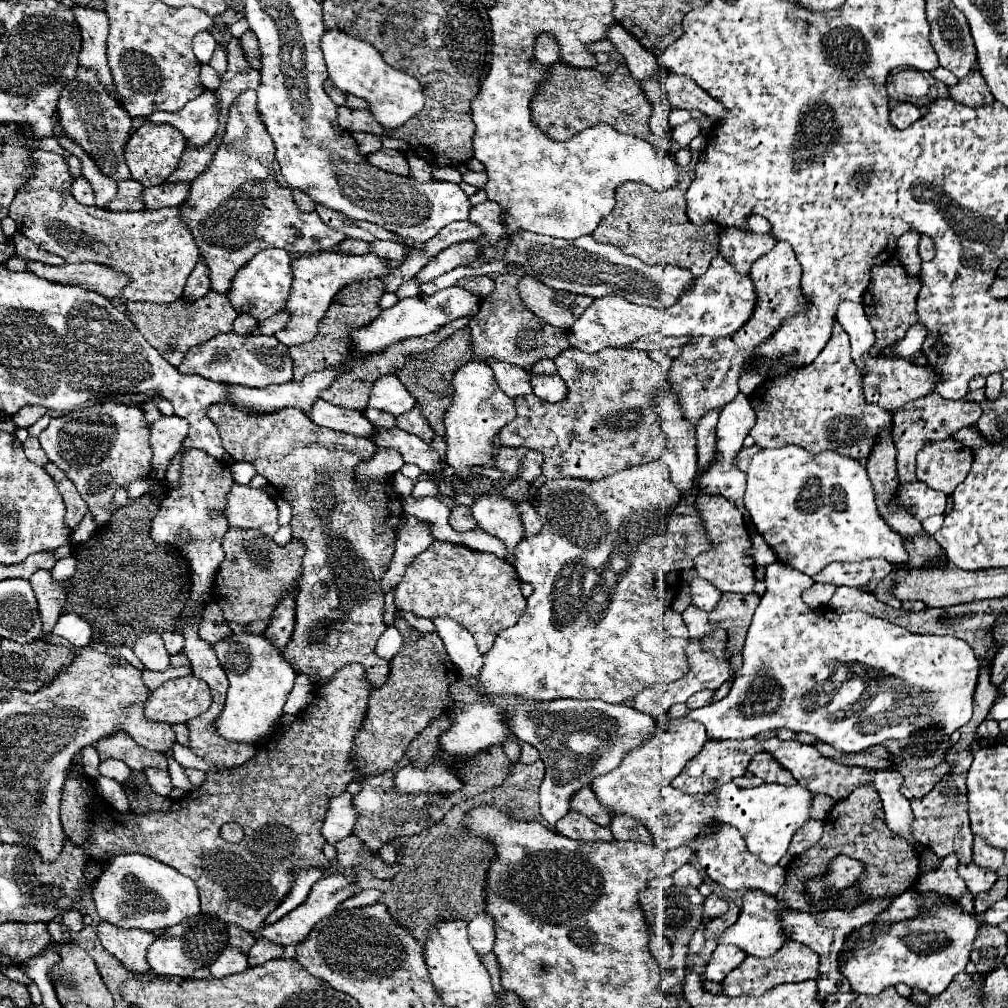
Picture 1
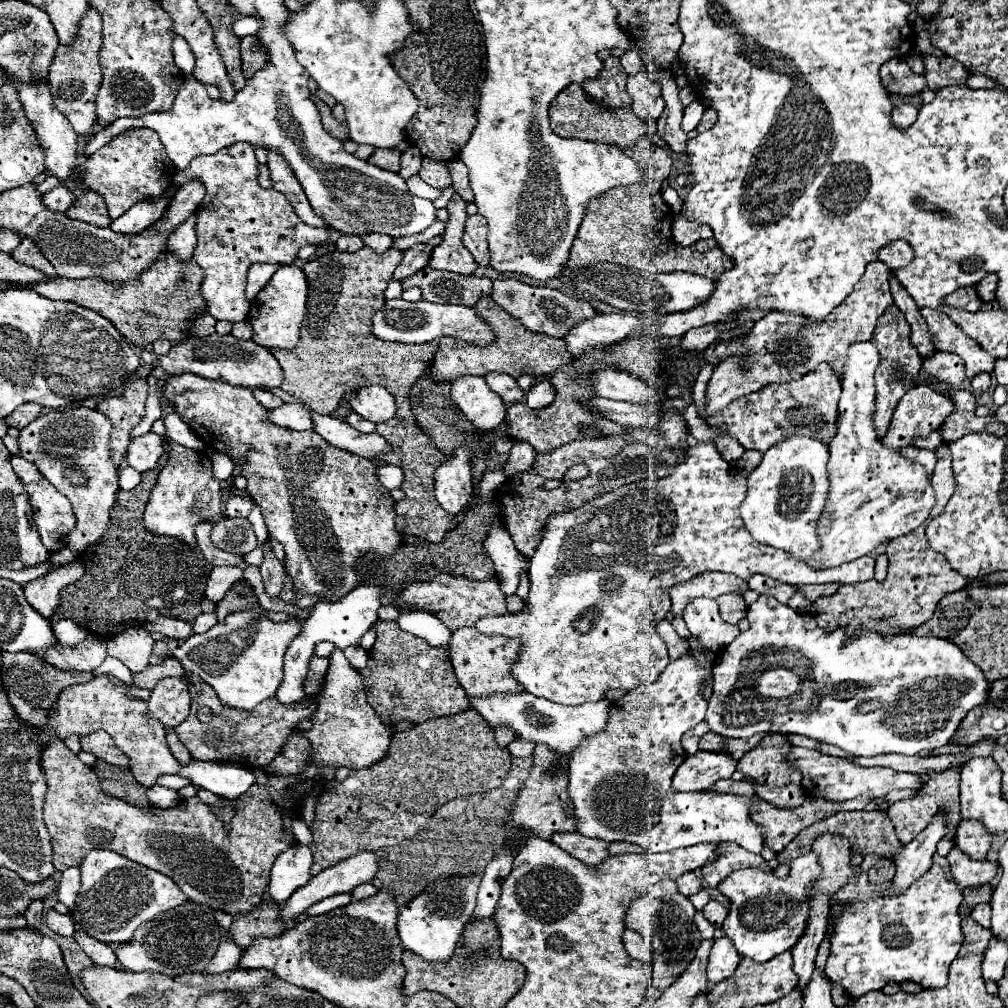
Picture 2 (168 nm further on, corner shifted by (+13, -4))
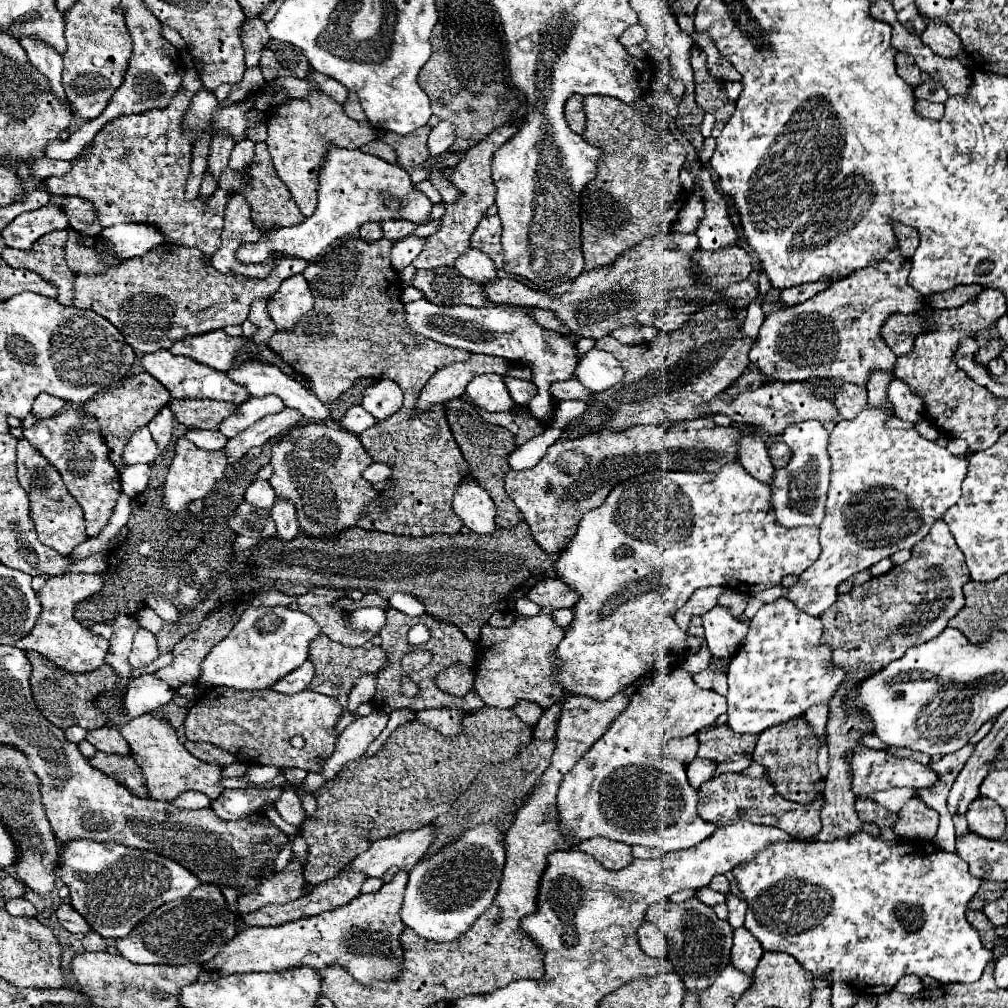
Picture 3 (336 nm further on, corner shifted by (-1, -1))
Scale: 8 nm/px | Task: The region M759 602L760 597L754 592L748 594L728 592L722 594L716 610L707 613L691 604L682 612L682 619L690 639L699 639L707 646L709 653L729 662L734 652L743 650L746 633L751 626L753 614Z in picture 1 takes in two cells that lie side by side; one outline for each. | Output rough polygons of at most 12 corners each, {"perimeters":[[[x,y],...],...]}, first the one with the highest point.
{"perimeters":[[[722,594],[700,639],[729,662],[743,650],[760,597]],[[693,604],[682,612],[690,639],[712,633],[709,614]]]}

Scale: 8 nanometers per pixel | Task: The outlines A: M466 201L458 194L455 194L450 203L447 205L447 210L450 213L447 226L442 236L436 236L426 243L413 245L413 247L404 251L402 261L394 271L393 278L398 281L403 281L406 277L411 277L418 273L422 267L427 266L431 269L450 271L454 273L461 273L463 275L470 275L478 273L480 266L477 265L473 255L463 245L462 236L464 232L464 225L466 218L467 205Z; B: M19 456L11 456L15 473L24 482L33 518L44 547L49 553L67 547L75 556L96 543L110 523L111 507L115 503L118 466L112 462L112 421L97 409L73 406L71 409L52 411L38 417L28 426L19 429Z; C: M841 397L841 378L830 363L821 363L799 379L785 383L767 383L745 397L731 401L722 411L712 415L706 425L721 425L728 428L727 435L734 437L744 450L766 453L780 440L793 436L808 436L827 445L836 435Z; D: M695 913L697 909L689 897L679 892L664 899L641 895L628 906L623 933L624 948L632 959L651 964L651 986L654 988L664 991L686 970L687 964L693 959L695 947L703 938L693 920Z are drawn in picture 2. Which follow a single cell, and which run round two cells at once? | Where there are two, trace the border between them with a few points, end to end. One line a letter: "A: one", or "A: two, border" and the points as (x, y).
A: two, border (441, 236), (440, 242), (429, 254), (427, 265)
B: two, border (19, 456), (29, 460), (68, 499), (76, 522), (67, 535), (67, 546)
C: one
D: two, border (625, 928), (629, 927), (635, 930), (650, 945), (652, 952), (651, 964)

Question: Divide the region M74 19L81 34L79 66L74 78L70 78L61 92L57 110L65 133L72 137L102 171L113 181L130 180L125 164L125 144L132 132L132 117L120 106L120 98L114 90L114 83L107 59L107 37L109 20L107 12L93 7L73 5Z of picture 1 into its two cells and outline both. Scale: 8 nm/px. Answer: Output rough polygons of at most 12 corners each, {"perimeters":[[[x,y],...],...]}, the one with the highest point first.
{"perimeters":[[[73,5],[79,64],[97,73],[116,101],[107,59],[107,12]],[[80,65],[57,110],[113,181],[130,180],[132,117]]]}

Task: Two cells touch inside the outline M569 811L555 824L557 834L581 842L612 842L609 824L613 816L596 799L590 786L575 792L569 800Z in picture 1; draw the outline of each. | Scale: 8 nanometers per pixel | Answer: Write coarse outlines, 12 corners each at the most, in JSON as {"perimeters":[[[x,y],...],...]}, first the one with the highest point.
{"perimeters":[[[590,786],[575,792],[570,811],[609,827],[613,816],[596,799]],[[568,811],[557,834],[581,842],[612,842],[609,827]]]}

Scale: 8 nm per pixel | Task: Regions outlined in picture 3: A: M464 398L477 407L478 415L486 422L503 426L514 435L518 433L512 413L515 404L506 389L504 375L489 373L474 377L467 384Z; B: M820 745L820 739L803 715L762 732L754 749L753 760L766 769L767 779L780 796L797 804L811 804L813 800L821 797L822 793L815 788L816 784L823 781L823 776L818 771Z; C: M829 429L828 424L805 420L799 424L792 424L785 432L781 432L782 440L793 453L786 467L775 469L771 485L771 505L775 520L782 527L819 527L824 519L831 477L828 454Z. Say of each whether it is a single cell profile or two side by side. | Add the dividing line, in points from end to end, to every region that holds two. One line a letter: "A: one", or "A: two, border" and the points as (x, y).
A: two, border (477, 407), (479, 406), (488, 411), (511, 412)
B: one
C: one

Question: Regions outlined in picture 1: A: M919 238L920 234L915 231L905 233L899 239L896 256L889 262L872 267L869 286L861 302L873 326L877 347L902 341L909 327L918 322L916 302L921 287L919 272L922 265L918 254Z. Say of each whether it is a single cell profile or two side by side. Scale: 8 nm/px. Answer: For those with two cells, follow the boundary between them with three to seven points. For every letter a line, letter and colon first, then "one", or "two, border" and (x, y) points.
A: two, border (895, 256), (909, 276), (918, 276)

